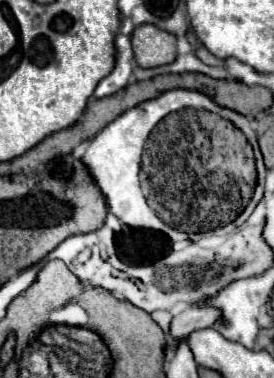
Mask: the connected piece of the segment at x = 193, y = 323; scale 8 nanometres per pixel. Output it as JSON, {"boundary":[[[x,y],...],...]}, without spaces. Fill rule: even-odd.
{"boundary":[[[201,305],[201,307],[187,307],[185,311],[177,313],[171,321],[171,345],[167,345],[167,357],[173,355],[175,343],[185,339],[191,331],[213,327],[213,323],[221,317],[219,309],[213,309],[213,305]]]}

